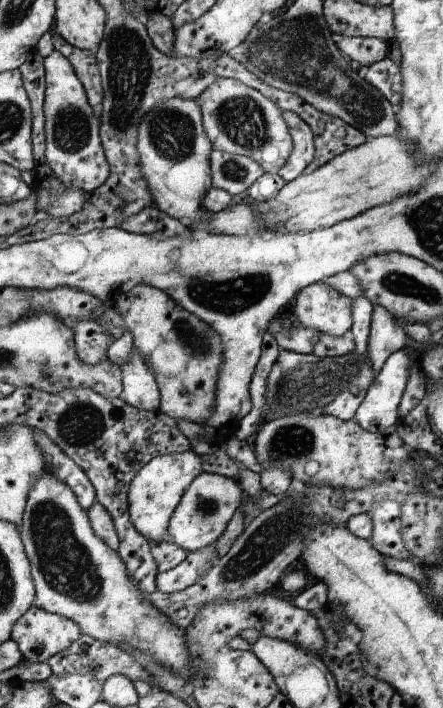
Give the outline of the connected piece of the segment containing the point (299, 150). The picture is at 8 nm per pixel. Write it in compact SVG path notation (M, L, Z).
M292 111L284 112L284 120L290 127L293 150L288 162L278 169L278 173L288 182L302 175L304 169L315 160L315 156L312 150L311 126L299 114Z

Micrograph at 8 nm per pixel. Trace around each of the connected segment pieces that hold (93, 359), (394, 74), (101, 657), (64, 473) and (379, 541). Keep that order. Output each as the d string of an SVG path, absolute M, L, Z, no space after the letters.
M95 319L79 322L74 334L75 349L80 360L95 365L107 358L113 336Z
M386 57L369 66L365 79L393 104L400 105L403 97L401 66Z
M82 635L78 641L70 645L70 648L67 648L62 653L55 654L47 663L50 665L53 674L59 677L66 676L67 674L85 675L91 673L95 674L96 679L100 682L104 682L112 675L126 675L133 683L136 681L146 681L152 686L153 682L151 674L125 650L112 643L99 641L88 635Z
M34 429L36 442L44 450L46 471L53 473L64 484L67 484L79 499L85 511L97 500L94 485L86 473L65 452L49 440L49 436L41 430Z
M384 499L368 512L373 522L370 542L385 558L407 560L411 552L405 545L401 525L401 504L392 499Z

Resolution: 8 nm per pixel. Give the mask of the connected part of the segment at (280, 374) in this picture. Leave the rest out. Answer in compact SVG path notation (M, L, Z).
M364 295L350 299L354 302L351 331L355 336L355 352L338 358L323 358L314 353L297 353L282 349L278 362L267 378L266 404L262 408L261 424L280 417L306 414L310 417L328 415L349 421L355 417L359 406L366 400L367 390L378 376L371 366L368 354L372 316L375 304Z

